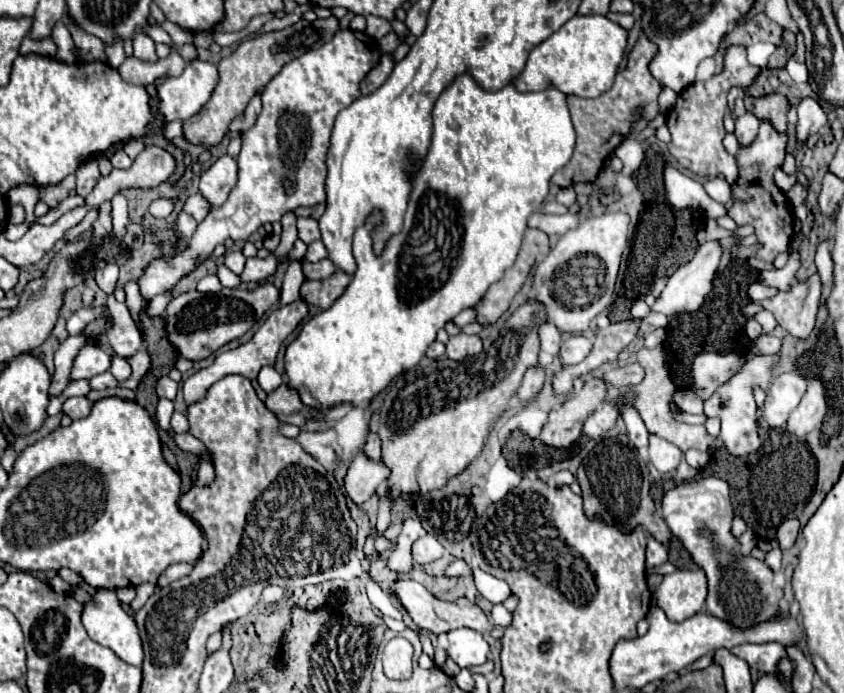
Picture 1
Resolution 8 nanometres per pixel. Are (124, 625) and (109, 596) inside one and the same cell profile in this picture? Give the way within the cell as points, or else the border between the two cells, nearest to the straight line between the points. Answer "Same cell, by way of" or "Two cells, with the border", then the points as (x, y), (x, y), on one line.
Same cell, by way of (115, 611)

